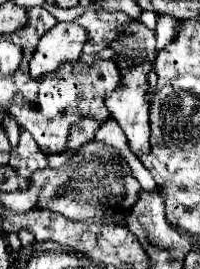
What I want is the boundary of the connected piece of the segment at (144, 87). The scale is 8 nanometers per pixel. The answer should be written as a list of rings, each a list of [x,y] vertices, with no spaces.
[[[134,19],[128,29],[120,31],[116,39],[110,41],[108,45],[114,51],[114,63],[120,71],[120,85],[116,91],[106,95],[106,107],[112,119],[118,121],[122,131],[128,137],[128,145],[134,155],[146,153],[150,149],[150,123],[148,123],[148,73],[154,69],[156,61],[156,31],[148,29],[142,21]]]

